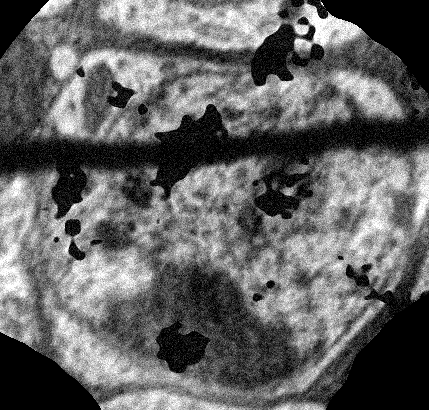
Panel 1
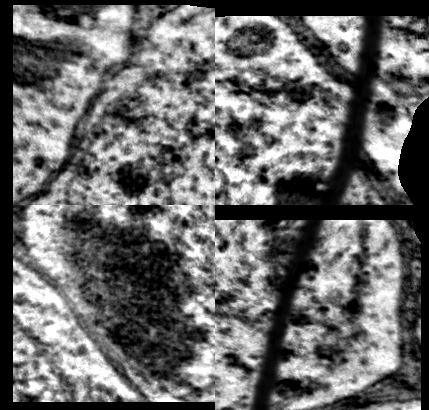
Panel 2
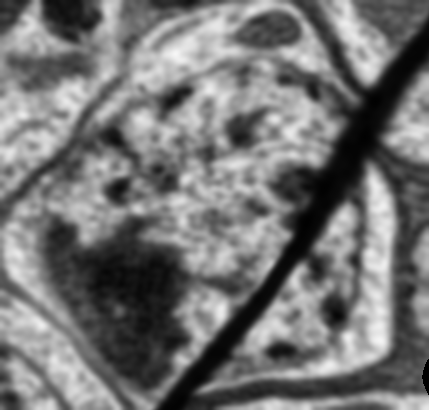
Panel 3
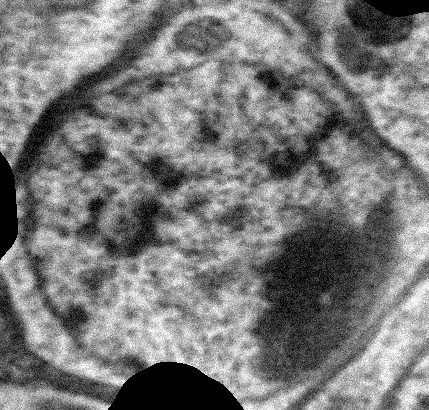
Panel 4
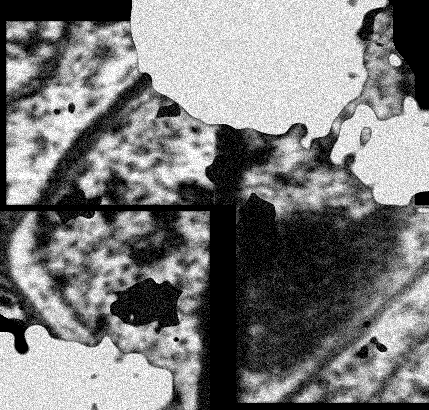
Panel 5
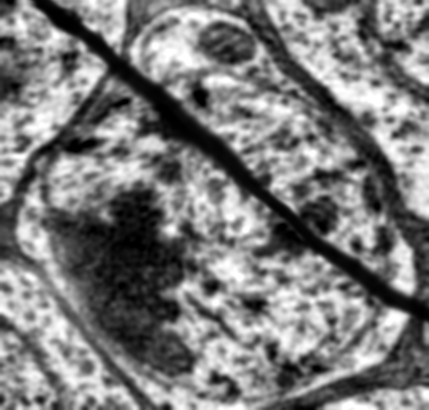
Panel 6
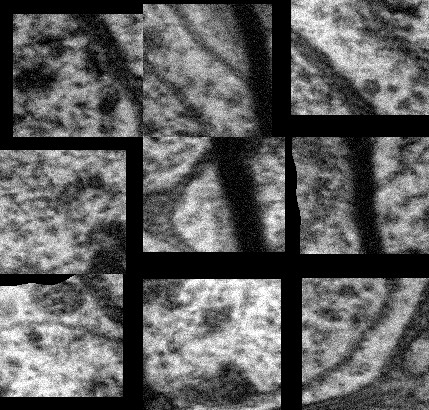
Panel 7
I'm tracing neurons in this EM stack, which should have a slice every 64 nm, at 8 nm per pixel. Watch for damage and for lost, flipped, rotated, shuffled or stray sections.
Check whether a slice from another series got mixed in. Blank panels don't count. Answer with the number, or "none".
none

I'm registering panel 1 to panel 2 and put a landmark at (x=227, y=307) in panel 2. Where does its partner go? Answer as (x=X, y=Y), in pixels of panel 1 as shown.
(x=261, y=237)

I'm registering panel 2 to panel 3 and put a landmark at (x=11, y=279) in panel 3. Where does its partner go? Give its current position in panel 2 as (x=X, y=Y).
(x=34, y=253)

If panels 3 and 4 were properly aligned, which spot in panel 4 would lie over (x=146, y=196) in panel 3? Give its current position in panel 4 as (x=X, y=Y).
(x=302, y=183)

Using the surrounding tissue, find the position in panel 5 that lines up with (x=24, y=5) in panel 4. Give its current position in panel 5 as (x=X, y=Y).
(x=79, y=25)

